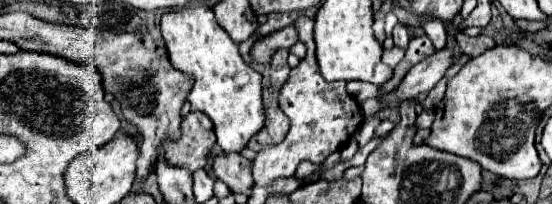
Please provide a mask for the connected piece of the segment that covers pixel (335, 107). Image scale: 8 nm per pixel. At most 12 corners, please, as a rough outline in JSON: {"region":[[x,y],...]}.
{"region":[[316,45],[282,85],[290,119],[280,145],[258,153],[254,181],[270,187],[302,161],[322,163],[360,129],[346,83],[328,83]]}

